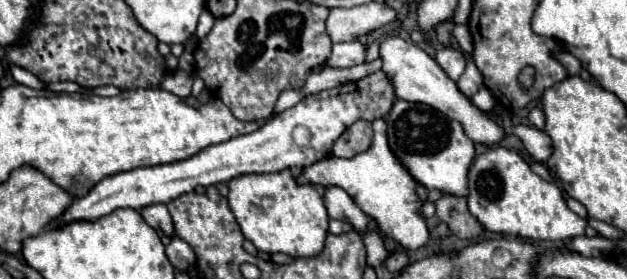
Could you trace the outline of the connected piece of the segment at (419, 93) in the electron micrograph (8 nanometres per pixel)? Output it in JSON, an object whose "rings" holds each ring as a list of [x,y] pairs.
{"rings":[[[400,36],[388,38],[380,46],[380,58],[382,58],[382,70],[392,78],[394,88],[396,88],[396,96],[400,100],[428,104],[434,110],[442,112],[444,116],[460,122],[466,136],[472,138],[474,144],[494,146],[504,138],[504,128],[492,116],[482,112],[478,106],[472,106],[470,96],[460,94],[460,88],[456,86],[456,82],[452,78],[448,78],[444,74],[444,70],[438,66],[438,62],[428,52],[418,48],[414,42],[404,40]]]}

